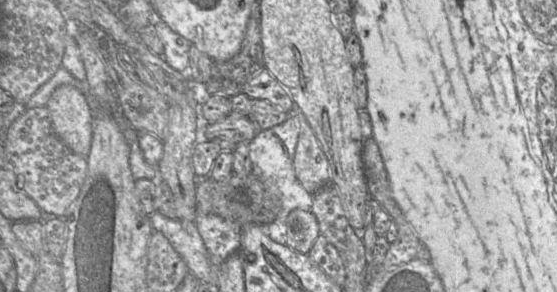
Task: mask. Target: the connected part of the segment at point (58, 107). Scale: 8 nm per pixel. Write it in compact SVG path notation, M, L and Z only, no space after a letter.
M70 85L57 87L46 104L53 129L75 154L87 157L92 141L93 114L84 94Z

